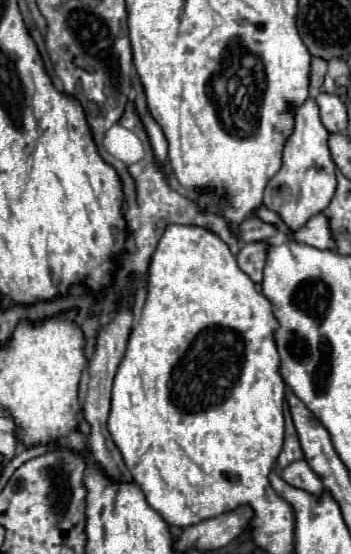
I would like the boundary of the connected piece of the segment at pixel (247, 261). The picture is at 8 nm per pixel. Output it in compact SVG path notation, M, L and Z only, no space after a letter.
M252 242L244 244L238 252L238 266L242 272L246 272L256 284L262 282L262 270L266 264L268 254L268 242Z

